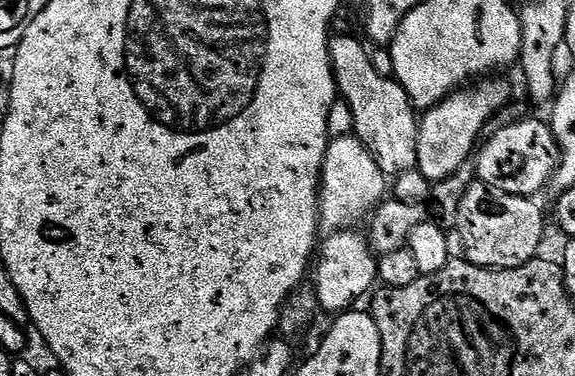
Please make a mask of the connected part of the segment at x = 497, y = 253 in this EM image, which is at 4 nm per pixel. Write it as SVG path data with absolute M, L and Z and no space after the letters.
M473 182L459 203L456 229L464 245L464 258L478 267L519 267L539 254L546 223L533 198L491 191Z

